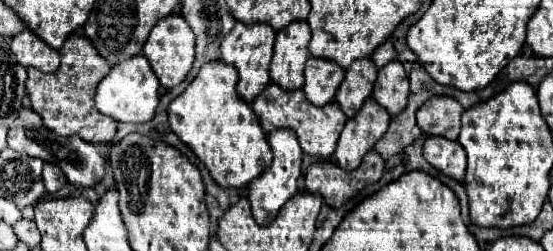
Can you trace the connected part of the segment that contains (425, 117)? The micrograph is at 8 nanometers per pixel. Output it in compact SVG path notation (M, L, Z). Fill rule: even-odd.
M434 95L416 113L418 127L426 135L440 135L454 141L460 133L462 111L464 107L456 99L448 95Z

